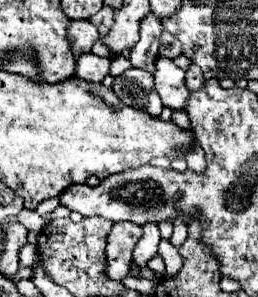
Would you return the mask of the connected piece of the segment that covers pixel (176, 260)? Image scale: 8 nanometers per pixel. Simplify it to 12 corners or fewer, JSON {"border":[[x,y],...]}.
{"border":[[167,240],[159,244],[165,262],[163,278],[177,274],[183,266],[181,254]]}

